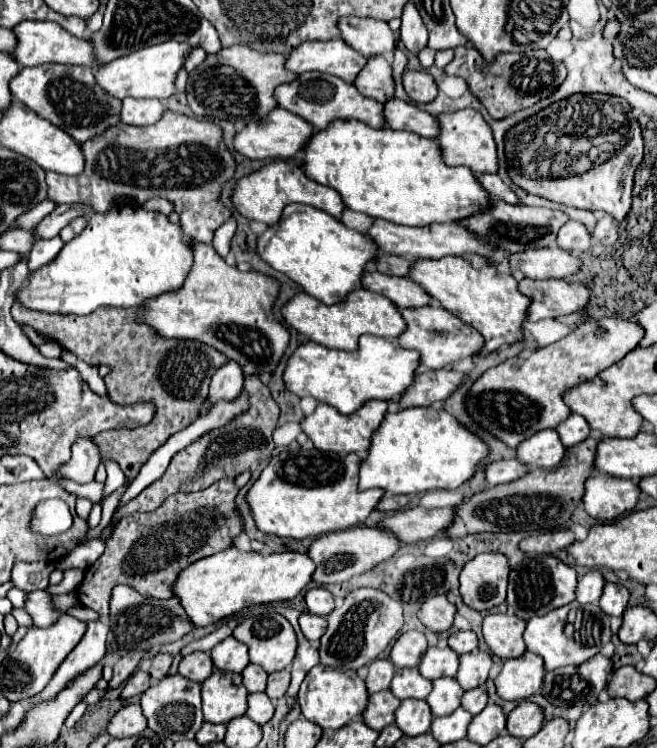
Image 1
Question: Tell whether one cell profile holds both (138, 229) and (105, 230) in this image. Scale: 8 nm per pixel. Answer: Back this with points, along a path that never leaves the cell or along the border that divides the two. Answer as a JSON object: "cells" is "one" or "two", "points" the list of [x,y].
{"cells":"one","points":[[123,235]]}

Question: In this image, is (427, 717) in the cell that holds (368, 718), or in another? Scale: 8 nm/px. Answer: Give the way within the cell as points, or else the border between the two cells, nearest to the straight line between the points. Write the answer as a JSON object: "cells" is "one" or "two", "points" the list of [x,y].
{"cells":"two","points":[[394,723],[395,712],[397,711],[397,708],[399,708],[399,706],[401,705],[402,701]]}

